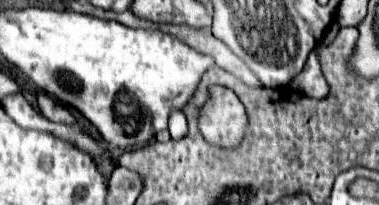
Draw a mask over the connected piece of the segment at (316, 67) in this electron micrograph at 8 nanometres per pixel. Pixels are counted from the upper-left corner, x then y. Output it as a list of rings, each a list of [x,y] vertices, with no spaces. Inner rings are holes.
[[[317,50],[309,54],[305,68],[301,70],[301,74],[295,76],[295,80],[291,82],[291,88],[303,92],[309,98],[325,98],[329,94],[329,84],[321,72]]]

